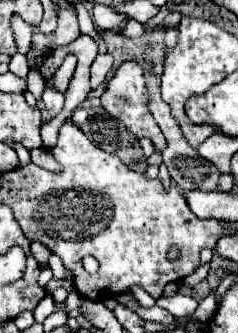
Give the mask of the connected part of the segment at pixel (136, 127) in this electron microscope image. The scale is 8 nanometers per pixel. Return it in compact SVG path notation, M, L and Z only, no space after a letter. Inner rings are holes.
M133 61L119 65L117 71L113 73L113 77L107 81L107 91L103 93L103 107L111 117L117 117L137 137L149 137L155 145L155 151L163 153L167 139L163 137L163 133L161 133L159 125L155 123L147 105L149 105L149 93L145 87L145 77L143 77L141 65L133 63Z

